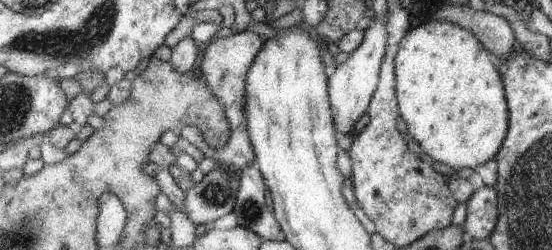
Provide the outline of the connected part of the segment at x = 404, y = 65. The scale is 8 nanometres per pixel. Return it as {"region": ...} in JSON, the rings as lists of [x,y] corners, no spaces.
{"region":[[[431,19],[427,23],[423,23],[407,32],[407,35],[400,43],[398,54],[395,58],[396,77],[398,85],[396,86],[398,103],[401,111],[401,118],[406,123],[405,130],[413,137],[414,141],[428,154],[434,161],[445,163],[454,170],[473,169],[496,159],[499,150],[502,149],[503,142],[506,141],[508,131],[510,130],[510,111],[507,101],[507,93],[505,83],[503,83],[503,75],[499,69],[500,61],[479,41],[478,36],[471,30],[461,27],[457,23],[451,21],[441,21],[441,19]]]}

